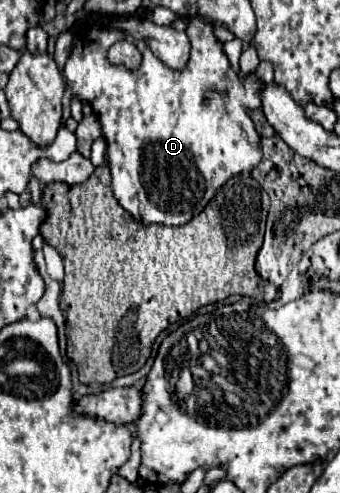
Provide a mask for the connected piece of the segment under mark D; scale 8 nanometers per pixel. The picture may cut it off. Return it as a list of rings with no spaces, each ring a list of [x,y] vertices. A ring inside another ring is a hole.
[[[198,20],[186,22],[188,22],[186,32],[192,42],[192,54],[182,70],[168,68],[166,64],[162,64],[158,56],[152,54],[144,40],[138,40],[128,32],[116,28],[88,28],[78,32],[70,58],[64,64],[66,92],[62,126],[66,126],[66,120],[70,116],[72,98],[78,98],[80,102],[88,102],[92,106],[102,126],[102,136],[108,144],[114,196],[124,210],[128,210],[138,222],[144,224],[166,224],[166,226],[186,224],[206,208],[212,196],[232,176],[244,170],[252,170],[262,160],[260,136],[254,130],[248,110],[260,108],[258,90],[264,82],[270,82],[274,78],[272,64],[260,62],[258,70],[248,76],[248,82],[240,82],[230,68],[222,44],[214,38],[212,26]],[[118,40],[128,40],[140,50],[142,54],[140,70],[128,70],[124,66],[114,68],[114,64],[108,62],[106,52],[112,46],[112,42]]]

